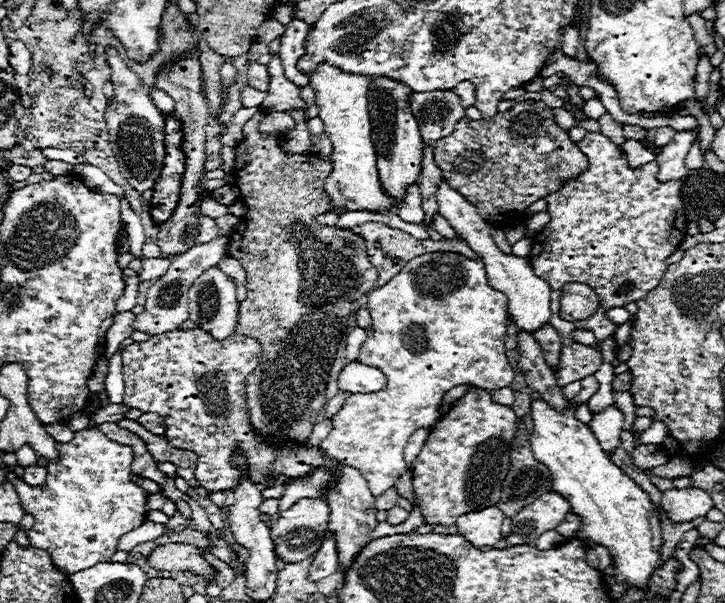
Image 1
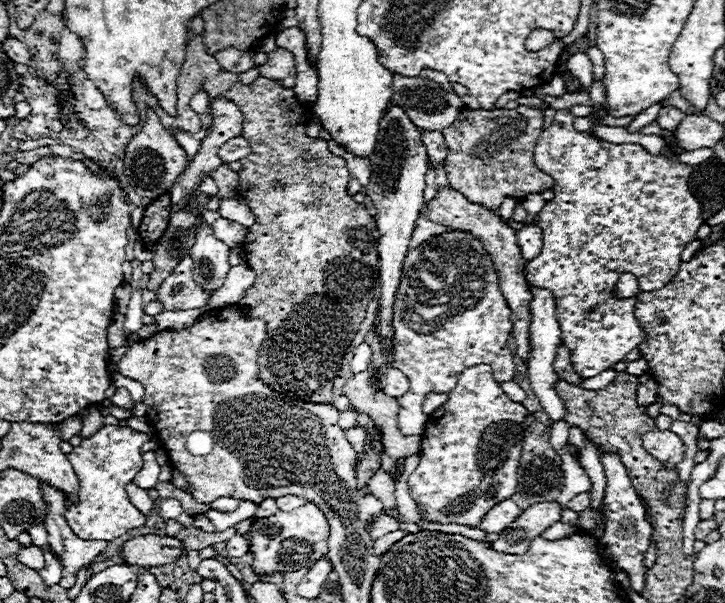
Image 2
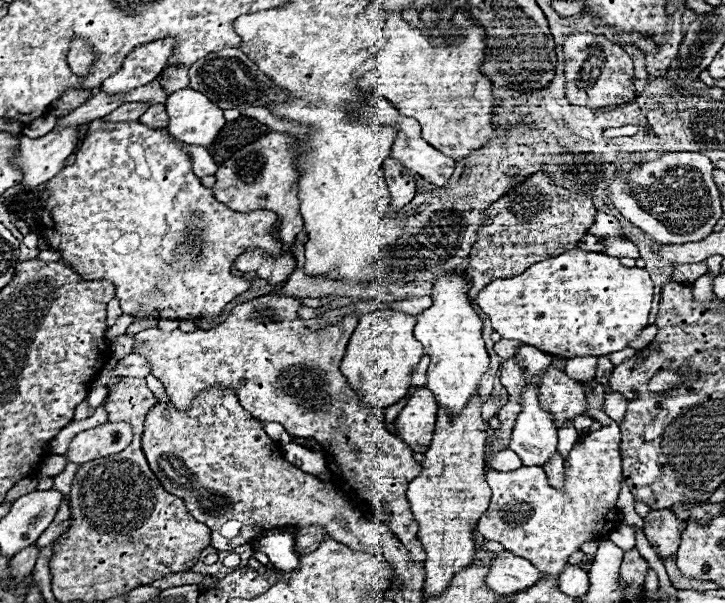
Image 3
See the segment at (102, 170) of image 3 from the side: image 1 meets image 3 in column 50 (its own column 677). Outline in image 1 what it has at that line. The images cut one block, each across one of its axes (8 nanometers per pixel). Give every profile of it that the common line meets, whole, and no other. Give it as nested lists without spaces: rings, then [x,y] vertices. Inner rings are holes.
[[[588,132],[580,142],[576,142],[580,152],[588,156],[588,168],[580,176],[566,180],[558,192],[552,196],[544,198],[548,204],[550,212],[550,222],[534,236],[532,240],[532,252],[530,252],[530,264],[536,276],[546,280],[550,288],[555,293],[551,294],[550,324],[558,330],[562,338],[562,356],[560,356],[560,366],[556,370],[556,382],[558,386],[566,386],[574,380],[582,380],[602,366],[602,354],[600,354],[600,344],[610,338],[616,332],[616,324],[608,320],[606,312],[616,306],[626,306],[630,302],[636,302],[644,298],[652,288],[656,288],[668,268],[668,256],[678,250],[680,242],[686,236],[686,216],[684,216],[684,204],[680,198],[680,180],[670,180],[670,182],[658,182],[658,162],[652,160],[648,164],[642,164],[640,168],[632,168],[626,160],[626,152],[622,152],[610,138],[606,138],[600,132]],[[568,282],[580,282],[588,284],[596,290],[600,296],[600,308],[596,314],[588,316],[586,320],[576,320],[568,322],[560,318],[560,290]],[[632,282],[636,288],[628,294],[616,294],[618,286]],[[574,330],[590,330],[598,344],[596,346],[584,346],[580,342],[574,342],[572,332]]]

